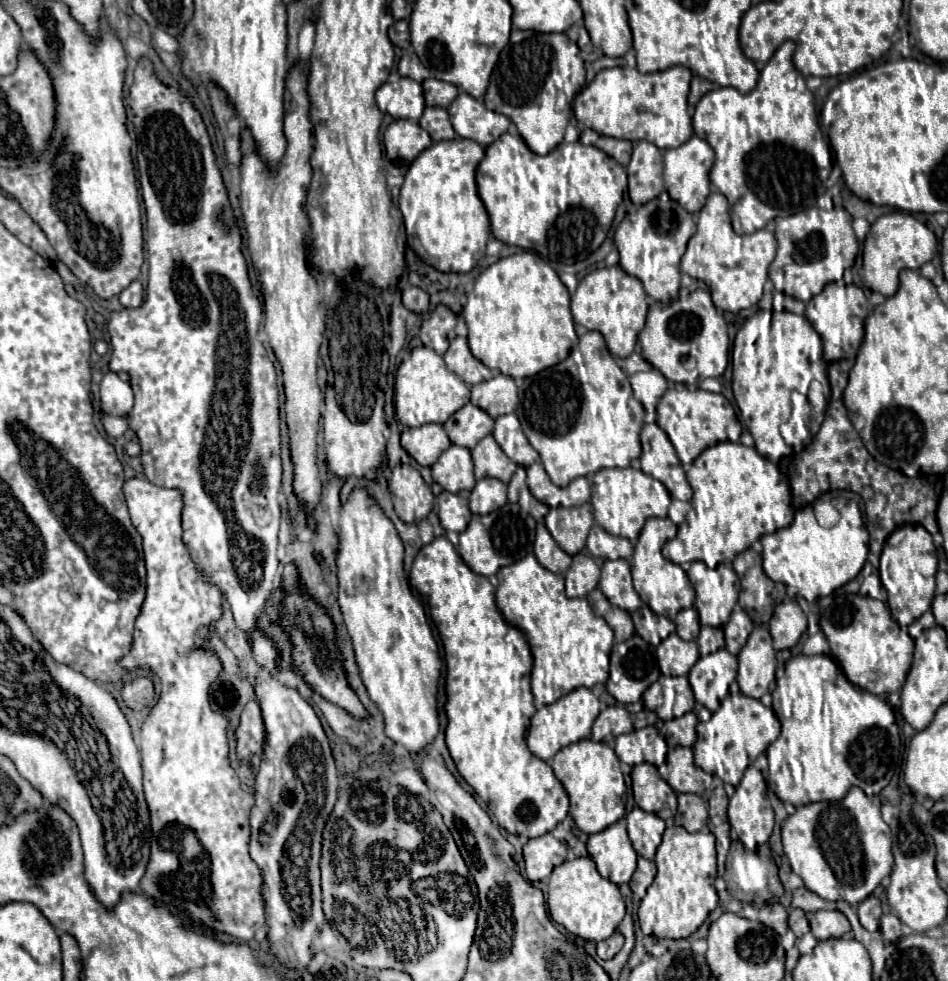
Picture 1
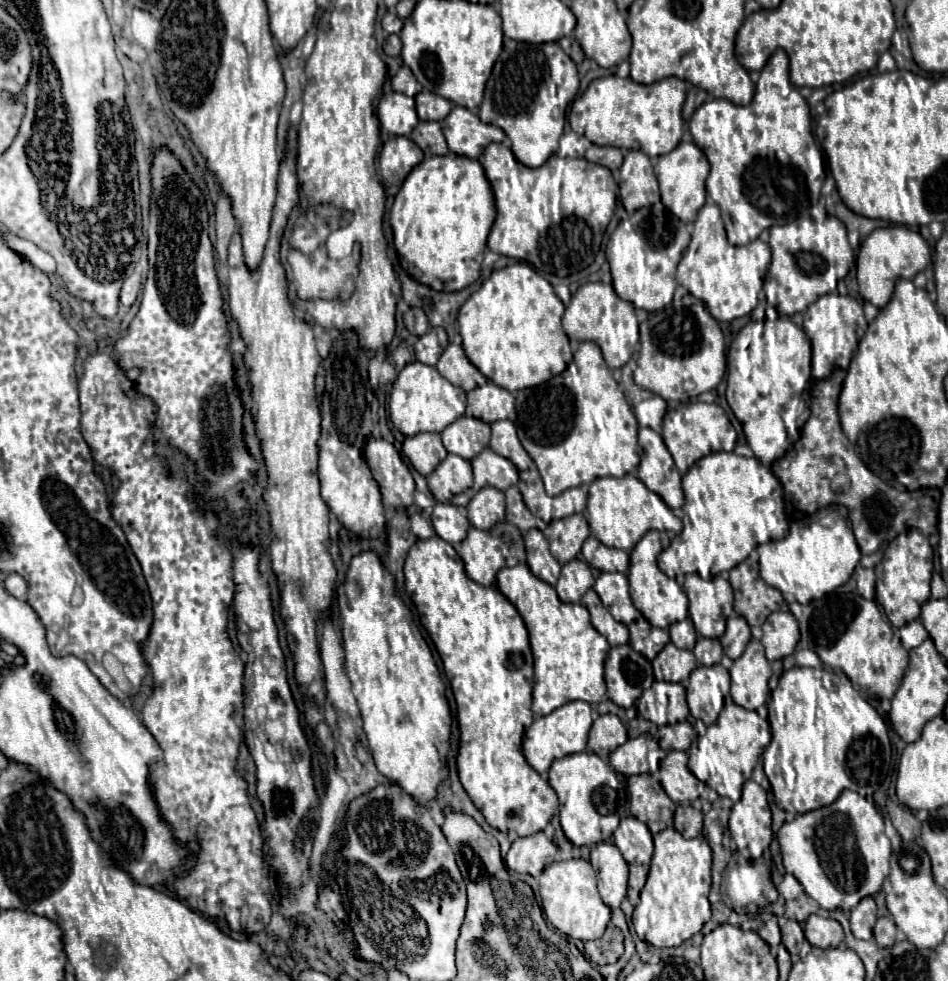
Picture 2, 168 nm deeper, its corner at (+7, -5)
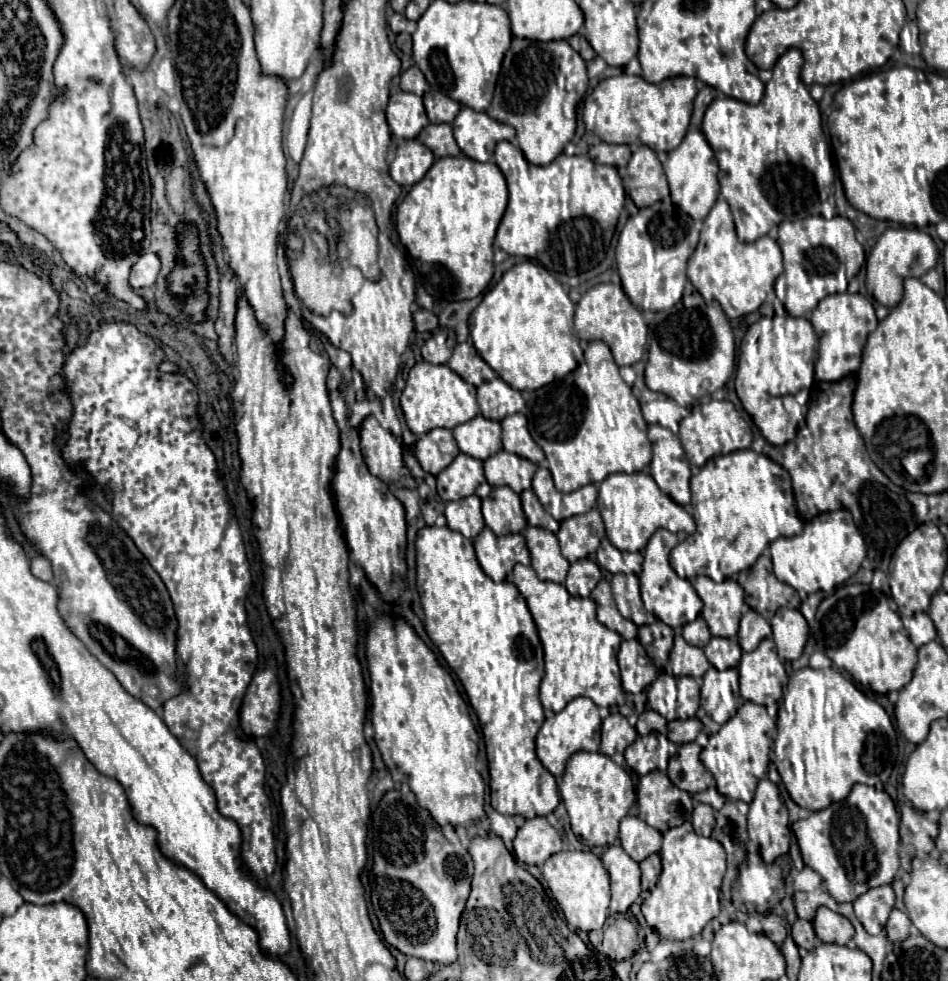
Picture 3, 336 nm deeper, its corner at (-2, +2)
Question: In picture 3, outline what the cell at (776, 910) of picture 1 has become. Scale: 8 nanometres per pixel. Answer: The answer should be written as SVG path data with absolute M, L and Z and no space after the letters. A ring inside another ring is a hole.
M768 913L762 917L762 931L776 943L782 945L782 941L786 939L788 931L786 931L786 921L782 921L778 915Z

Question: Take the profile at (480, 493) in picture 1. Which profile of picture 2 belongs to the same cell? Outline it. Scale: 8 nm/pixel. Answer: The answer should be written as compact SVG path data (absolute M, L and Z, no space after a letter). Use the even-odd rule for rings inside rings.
M481 488L467 506L469 520L479 530L491 530L505 518L505 494L497 488Z

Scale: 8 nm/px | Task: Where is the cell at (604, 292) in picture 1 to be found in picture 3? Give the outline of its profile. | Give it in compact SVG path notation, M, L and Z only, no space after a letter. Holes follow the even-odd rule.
M598 283L582 295L574 313L574 329L580 339L604 341L610 347L618 365L634 365L642 359L646 351L648 329L642 319L642 311L634 307L622 287L614 283Z

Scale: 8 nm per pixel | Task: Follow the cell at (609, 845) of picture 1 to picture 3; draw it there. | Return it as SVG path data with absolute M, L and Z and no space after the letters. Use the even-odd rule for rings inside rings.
M610 845L602 855L602 863L612 881L610 911L626 913L640 895L640 867L620 845Z

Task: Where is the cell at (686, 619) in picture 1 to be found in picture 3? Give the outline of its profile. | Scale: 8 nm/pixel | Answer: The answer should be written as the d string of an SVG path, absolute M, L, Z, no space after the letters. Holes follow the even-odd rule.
M698 617L696 621L688 623L682 627L682 637L690 643L690 645L696 645L696 647L706 647L706 643L710 641L710 629L706 625L706 621L702 617Z

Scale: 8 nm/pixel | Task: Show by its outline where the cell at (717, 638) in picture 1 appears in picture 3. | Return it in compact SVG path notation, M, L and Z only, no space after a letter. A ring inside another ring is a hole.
M712 637L710 643L704 647L704 653L718 671L724 671L738 665L742 649L738 647L736 637Z

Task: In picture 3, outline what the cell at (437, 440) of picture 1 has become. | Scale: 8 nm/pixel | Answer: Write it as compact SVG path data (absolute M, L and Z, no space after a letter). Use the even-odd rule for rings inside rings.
M432 429L418 437L416 459L426 473L438 475L460 453L450 429Z

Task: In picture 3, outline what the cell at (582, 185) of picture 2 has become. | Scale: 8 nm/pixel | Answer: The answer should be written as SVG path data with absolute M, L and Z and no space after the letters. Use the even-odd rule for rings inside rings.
M510 141L496 145L494 161L508 183L508 207L496 233L496 247L500 245L510 255L538 259L546 269L566 275L588 271L606 257L626 199L618 167L594 163L586 155L568 157L564 153L549 165L532 165Z

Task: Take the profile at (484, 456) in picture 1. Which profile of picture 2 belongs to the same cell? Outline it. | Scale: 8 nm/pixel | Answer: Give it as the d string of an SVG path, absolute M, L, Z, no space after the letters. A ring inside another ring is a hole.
M485 448L481 454L477 454L471 460L473 466L473 490L481 490L485 486L493 486L497 490L507 490L509 486L517 484L519 470L499 454L493 454L493 450Z

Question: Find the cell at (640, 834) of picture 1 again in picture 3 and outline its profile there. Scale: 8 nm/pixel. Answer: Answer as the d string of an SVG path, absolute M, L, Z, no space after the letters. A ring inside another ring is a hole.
M626 815L620 823L620 841L624 851L634 859L642 861L652 853L660 853L662 847L662 833L650 827L646 821Z

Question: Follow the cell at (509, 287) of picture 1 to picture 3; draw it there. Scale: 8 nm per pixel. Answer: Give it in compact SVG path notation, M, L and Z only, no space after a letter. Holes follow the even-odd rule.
M525 260L508 269L496 287L492 287L482 297L480 305L470 313L468 325L476 351L506 383L510 383L510 387L520 391L538 389L546 383L552 383L554 379L568 375L583 360L583 350L579 339L574 336L572 325L574 309L574 303L554 274L537 262Z

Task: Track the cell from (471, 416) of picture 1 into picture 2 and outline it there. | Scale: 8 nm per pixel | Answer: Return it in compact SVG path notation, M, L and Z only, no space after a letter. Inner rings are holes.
M463 416L445 428L441 438L449 454L471 460L489 446L489 424L473 416Z

